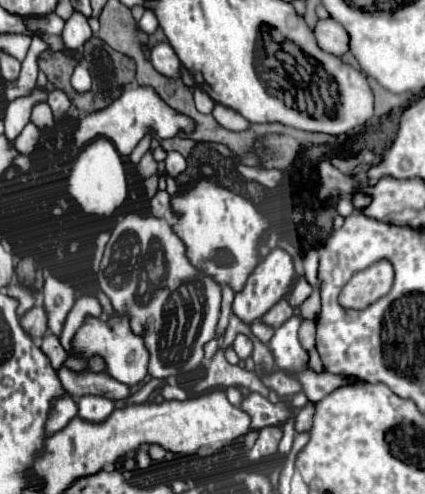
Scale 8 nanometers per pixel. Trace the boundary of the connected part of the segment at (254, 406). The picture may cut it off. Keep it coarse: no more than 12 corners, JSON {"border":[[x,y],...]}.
{"border":[[260,393],[244,397],[240,407],[252,429],[284,425],[290,415],[282,401],[272,405]]}

